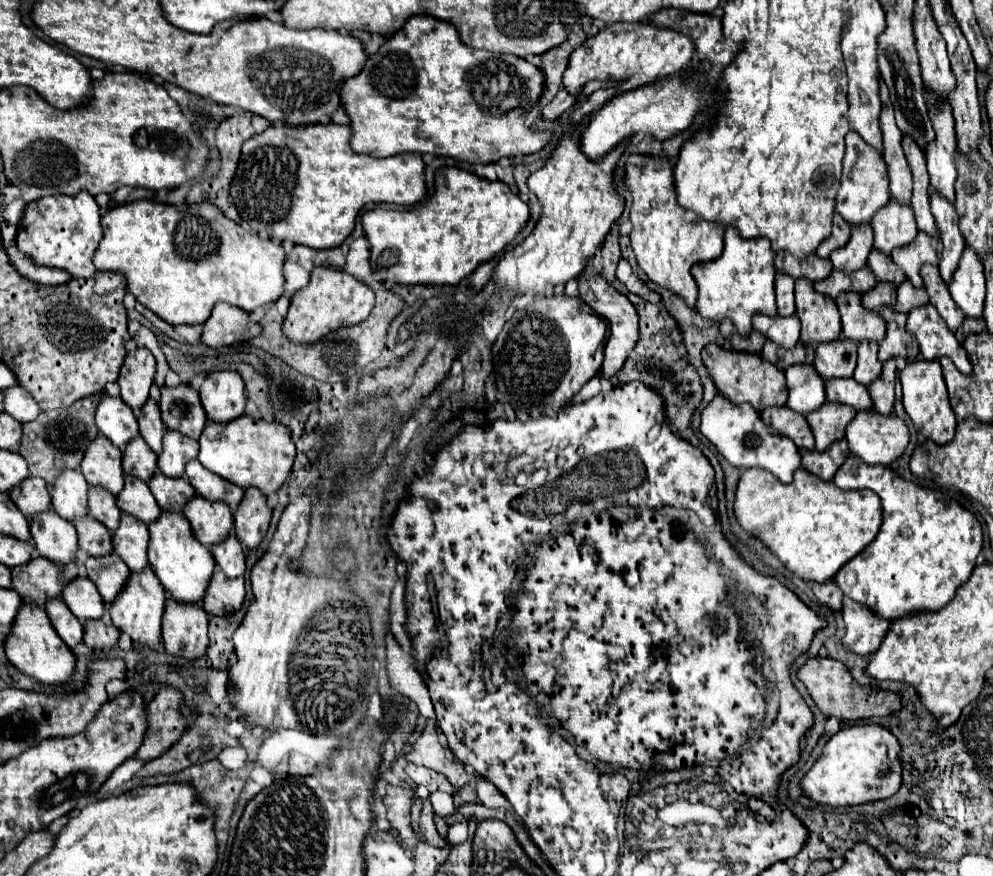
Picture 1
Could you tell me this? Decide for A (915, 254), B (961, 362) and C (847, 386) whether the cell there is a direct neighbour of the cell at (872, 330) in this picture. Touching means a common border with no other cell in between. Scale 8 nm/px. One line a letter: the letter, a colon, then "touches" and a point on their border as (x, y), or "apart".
A: apart
B: apart
C: apart

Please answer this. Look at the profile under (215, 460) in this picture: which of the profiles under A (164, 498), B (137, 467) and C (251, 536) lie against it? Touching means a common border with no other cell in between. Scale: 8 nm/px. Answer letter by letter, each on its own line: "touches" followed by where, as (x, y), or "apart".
A: apart
B: apart
C: touches (256, 488)

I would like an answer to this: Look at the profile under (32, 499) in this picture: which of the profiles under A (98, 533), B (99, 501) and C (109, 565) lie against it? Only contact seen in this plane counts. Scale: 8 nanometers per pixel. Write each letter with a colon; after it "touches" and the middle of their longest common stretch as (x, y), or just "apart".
A: apart
B: apart
C: apart

